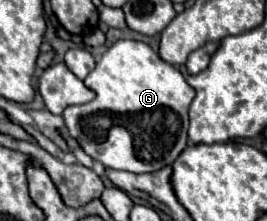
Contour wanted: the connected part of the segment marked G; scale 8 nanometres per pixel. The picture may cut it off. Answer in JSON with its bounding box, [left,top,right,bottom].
[63,39,195,173]

